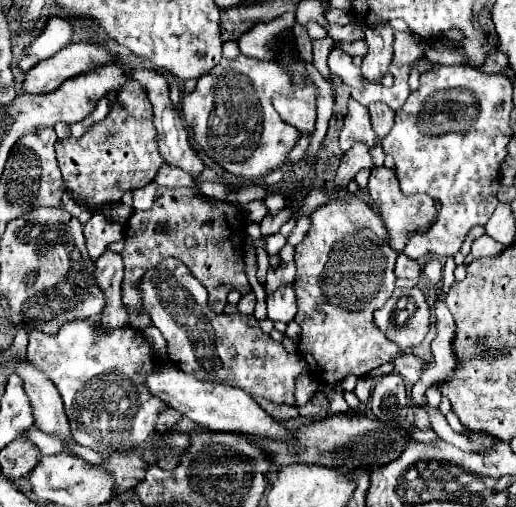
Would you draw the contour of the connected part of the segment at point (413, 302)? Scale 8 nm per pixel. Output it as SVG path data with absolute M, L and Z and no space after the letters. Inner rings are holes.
M420 288L396 290L388 302L374 312L374 324L398 348L412 348L428 334L430 312L426 296Z

